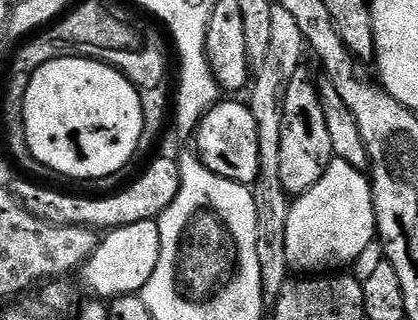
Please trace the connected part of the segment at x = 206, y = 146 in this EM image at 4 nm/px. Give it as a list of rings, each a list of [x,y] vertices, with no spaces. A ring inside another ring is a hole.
[[[225,98],[205,113],[195,129],[197,148],[195,154],[219,178],[227,178],[236,184],[256,185],[259,174],[259,126],[248,103],[237,98]],[[225,100],[225,101],[224,101]]]

